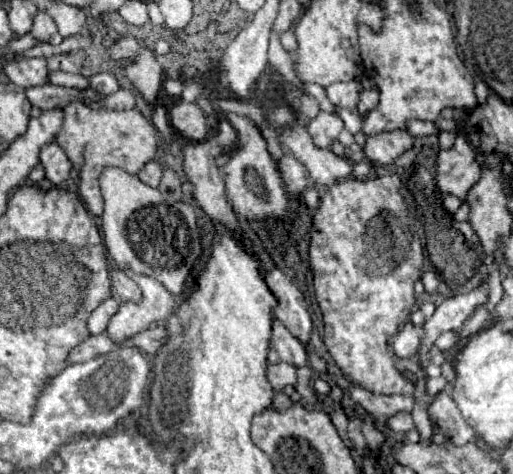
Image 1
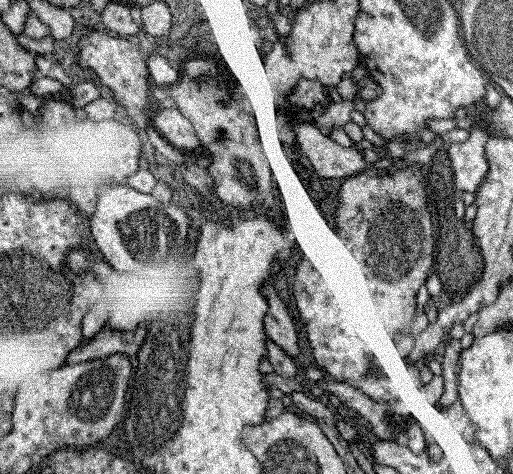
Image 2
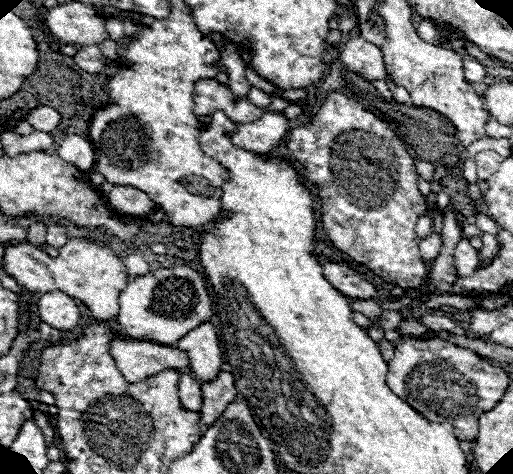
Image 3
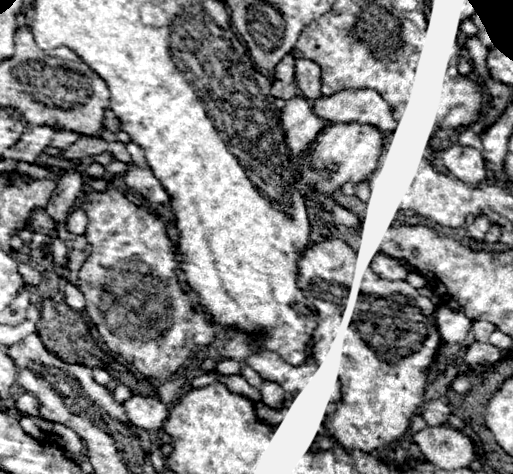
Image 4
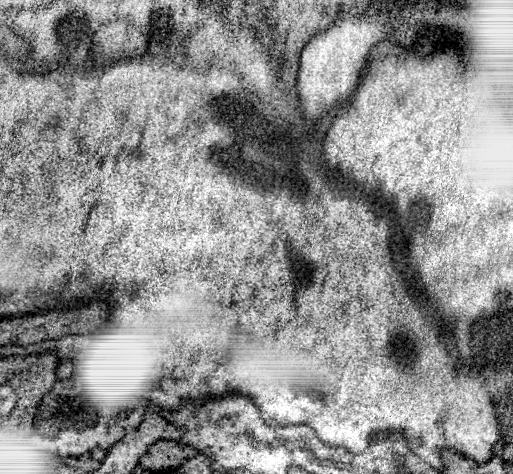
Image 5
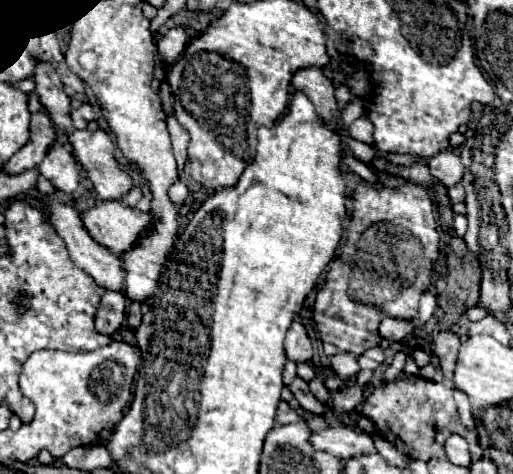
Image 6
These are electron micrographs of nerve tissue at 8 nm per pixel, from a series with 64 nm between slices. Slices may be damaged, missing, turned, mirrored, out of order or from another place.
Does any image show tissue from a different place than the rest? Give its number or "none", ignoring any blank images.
5

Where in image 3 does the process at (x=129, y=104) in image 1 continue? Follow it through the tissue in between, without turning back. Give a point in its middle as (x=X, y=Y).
(x=58, y=235)

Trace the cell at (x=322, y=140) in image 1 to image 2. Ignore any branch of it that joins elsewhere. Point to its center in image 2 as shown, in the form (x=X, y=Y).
(x=338, y=115)

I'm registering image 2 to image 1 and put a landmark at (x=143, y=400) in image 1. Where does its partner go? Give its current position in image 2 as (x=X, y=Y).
(x=128, y=407)

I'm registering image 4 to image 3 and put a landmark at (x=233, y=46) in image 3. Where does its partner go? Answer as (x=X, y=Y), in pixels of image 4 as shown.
(x=271, y=422)

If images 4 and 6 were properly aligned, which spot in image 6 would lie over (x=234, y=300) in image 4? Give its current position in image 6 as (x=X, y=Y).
(x=312, y=199)

